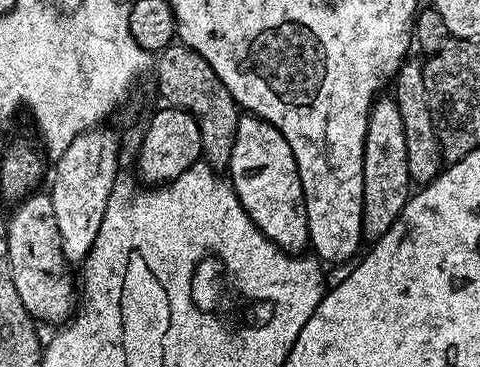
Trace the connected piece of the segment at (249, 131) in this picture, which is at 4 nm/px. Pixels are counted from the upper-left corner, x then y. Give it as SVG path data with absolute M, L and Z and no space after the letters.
M241 115L226 172L240 205L267 240L289 254L303 253L309 247L306 202L298 162L294 162L290 142L282 138L274 125L259 116Z

